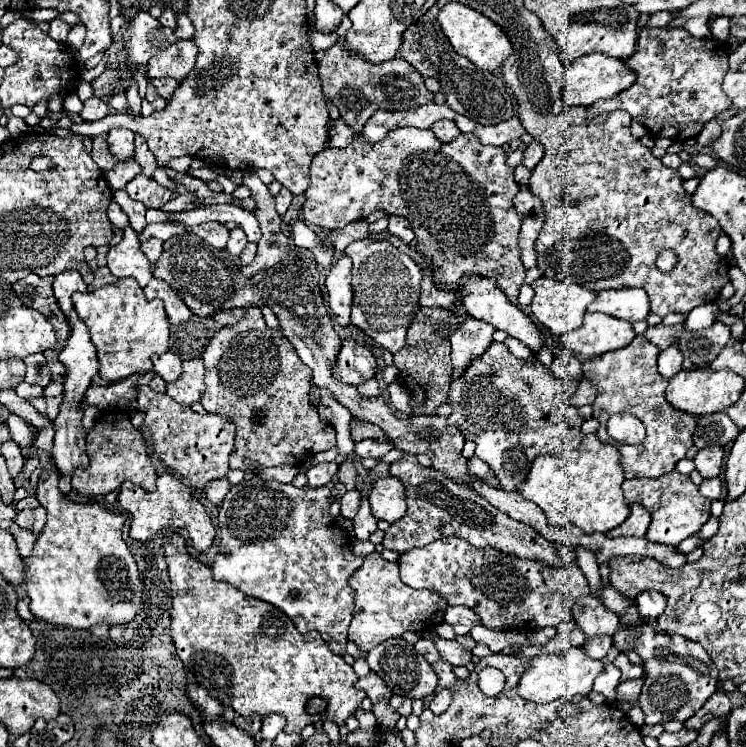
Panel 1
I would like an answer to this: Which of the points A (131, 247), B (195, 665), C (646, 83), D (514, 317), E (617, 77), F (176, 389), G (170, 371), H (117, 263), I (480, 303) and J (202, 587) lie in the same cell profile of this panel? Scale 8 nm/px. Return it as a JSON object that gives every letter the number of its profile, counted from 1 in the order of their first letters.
{"A":1,"B":2,"C":3,"D":4,"E":5,"F":6,"G":7,"H":1,"I":4,"J":2}

